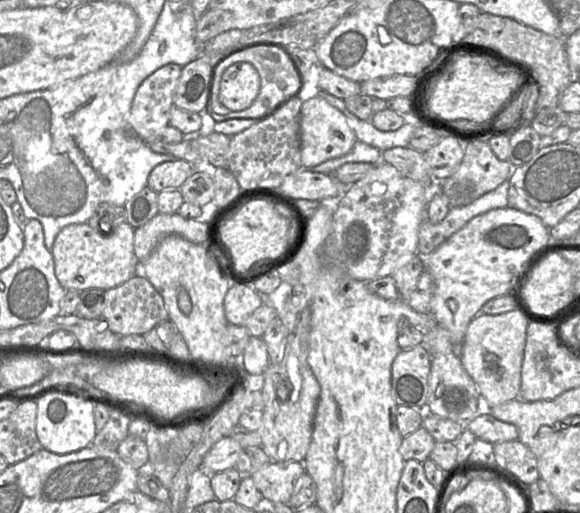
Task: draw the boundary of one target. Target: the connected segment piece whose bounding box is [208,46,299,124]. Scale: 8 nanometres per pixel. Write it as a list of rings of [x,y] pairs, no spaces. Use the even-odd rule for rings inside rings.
[[[259,46],[247,49],[245,51],[242,51],[238,54],[235,54],[228,59],[226,59],[224,62],[222,62],[216,69],[213,77],[213,83],[212,83],[212,92],[211,93],[218,93],[219,94],[219,79],[221,79],[221,76],[223,72],[237,62],[248,62],[252,64],[259,76],[260,76],[260,90],[259,93],[252,103],[252,105],[242,111],[229,111],[227,114],[219,115],[213,111],[211,108],[211,103],[208,107],[208,114],[209,117],[212,119],[212,121],[208,122],[208,124],[213,124],[217,122],[223,122],[229,119],[259,119],[262,115],[265,113],[271,111],[275,108],[275,106],[282,101],[285,97],[295,93],[299,87],[299,79],[298,76],[289,61],[289,59],[286,57],[286,55],[275,47],[268,47],[268,46]]]

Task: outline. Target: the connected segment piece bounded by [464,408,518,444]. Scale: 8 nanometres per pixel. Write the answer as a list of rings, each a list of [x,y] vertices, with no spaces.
[[[482,408],[471,419],[465,428],[470,430],[476,438],[492,444],[518,439],[518,429],[515,425],[500,421],[490,414],[490,408]]]

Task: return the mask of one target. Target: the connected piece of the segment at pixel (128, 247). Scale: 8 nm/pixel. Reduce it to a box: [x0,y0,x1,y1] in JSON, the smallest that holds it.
[51,221,141,292]

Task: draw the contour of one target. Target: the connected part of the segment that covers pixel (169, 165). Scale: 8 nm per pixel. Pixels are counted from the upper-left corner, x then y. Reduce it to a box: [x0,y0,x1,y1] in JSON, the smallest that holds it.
[147,160,192,193]

